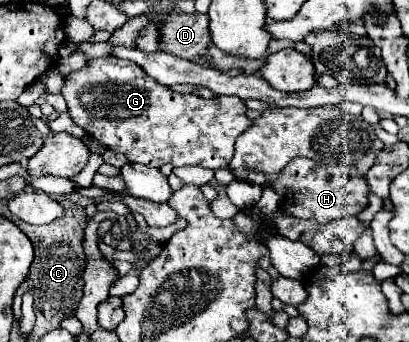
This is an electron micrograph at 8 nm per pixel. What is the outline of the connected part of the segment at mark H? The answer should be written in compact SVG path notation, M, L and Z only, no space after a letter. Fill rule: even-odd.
M294 158L288 166L282 168L282 174L278 174L278 180L272 184L278 198L278 208L296 218L304 220L316 220L320 224L328 224L332 220L338 220L342 216L356 216L364 208L368 208L368 182L366 174L358 174L354 166L348 166L350 178L342 178L340 164L328 164L326 168L320 166L320 162L312 158Z

